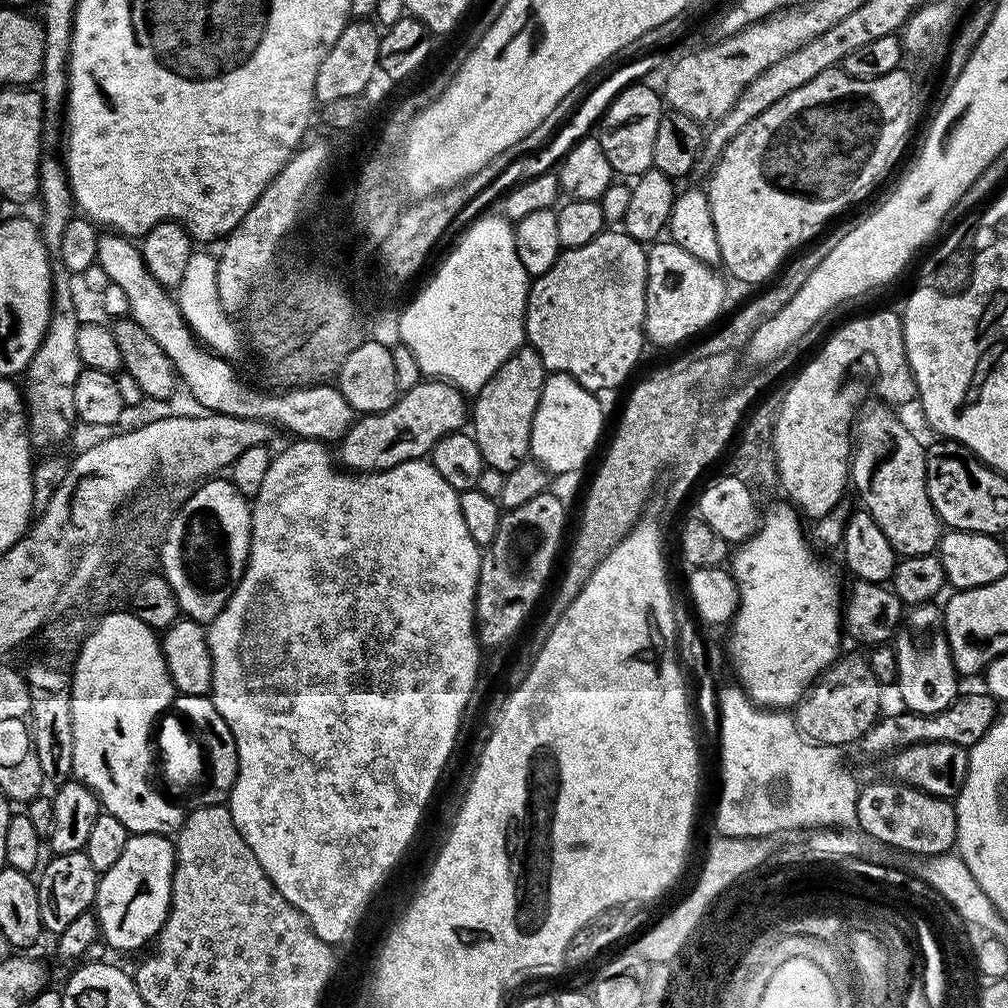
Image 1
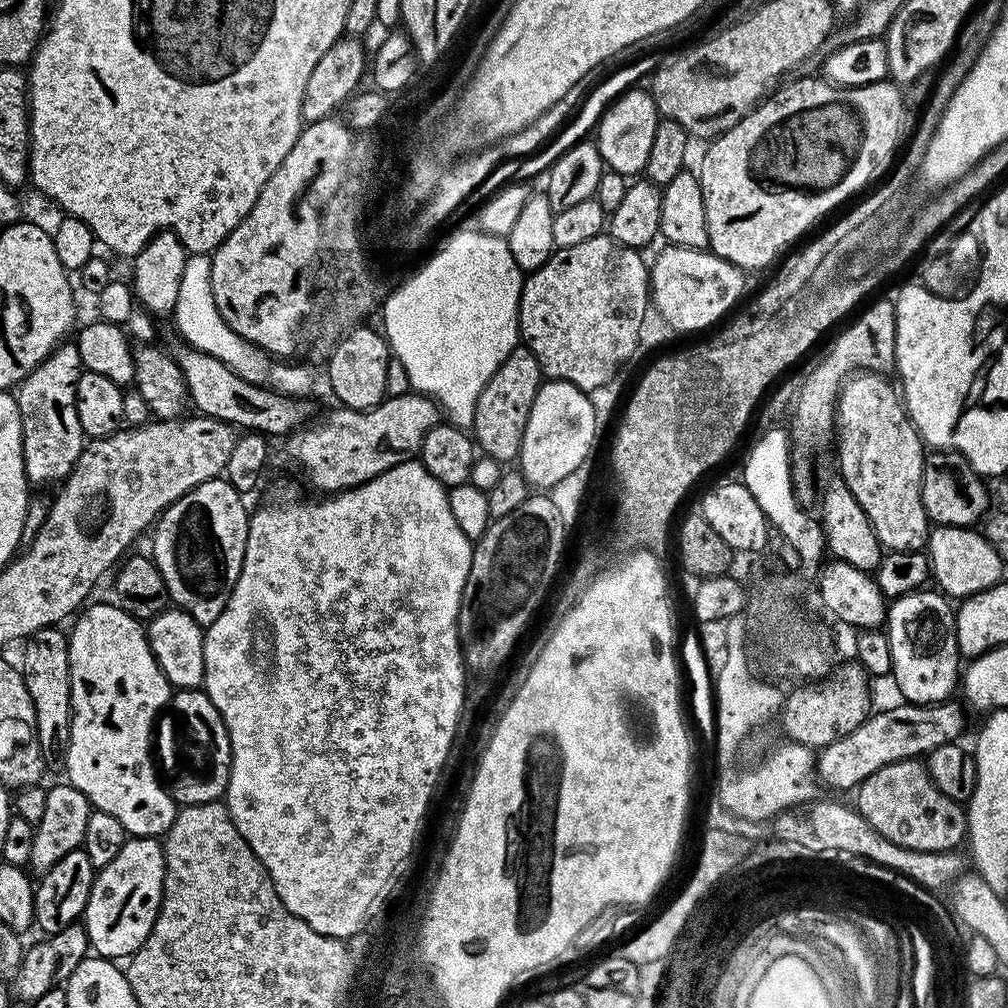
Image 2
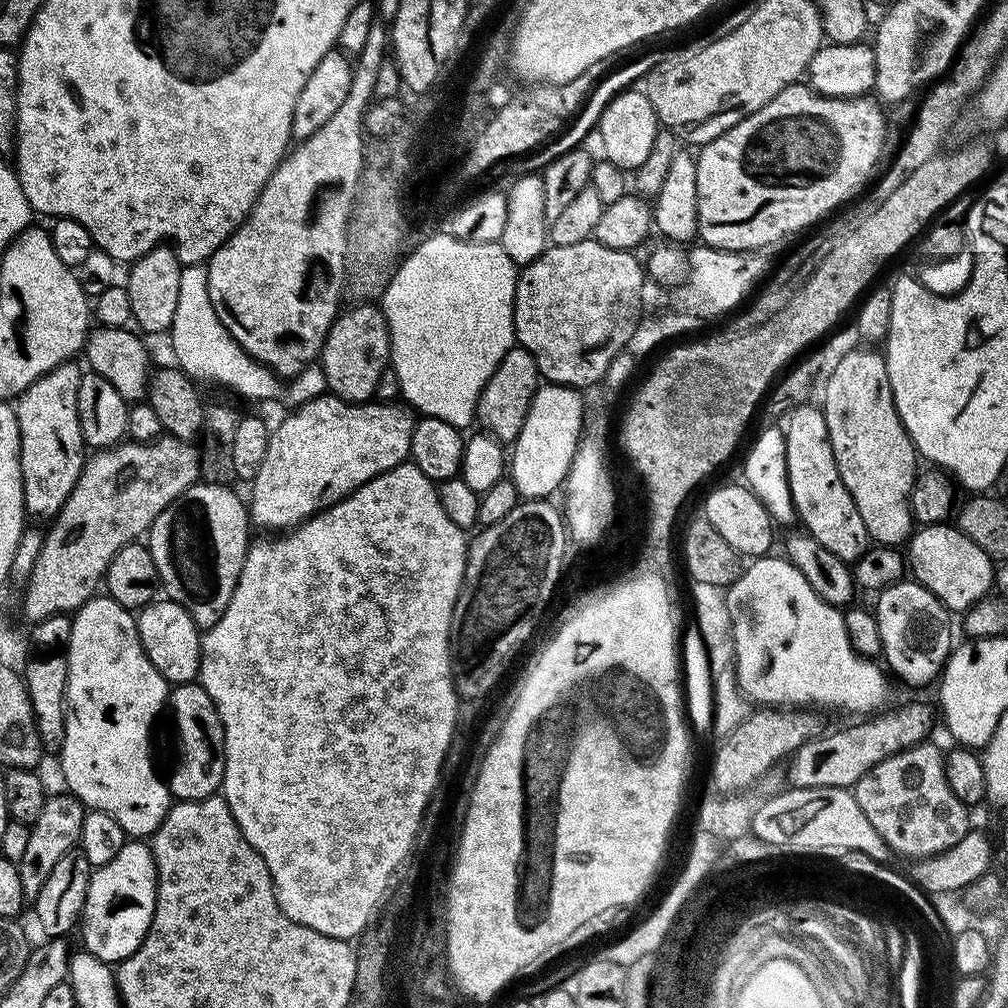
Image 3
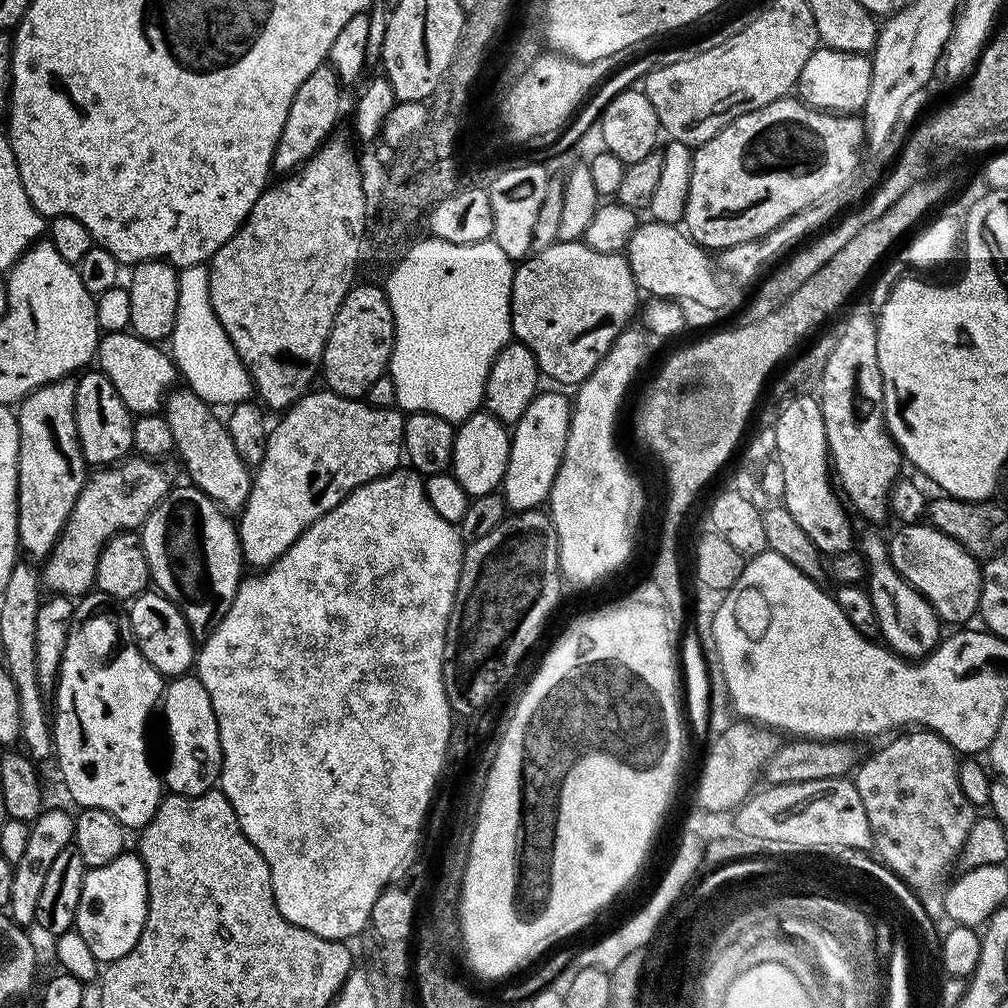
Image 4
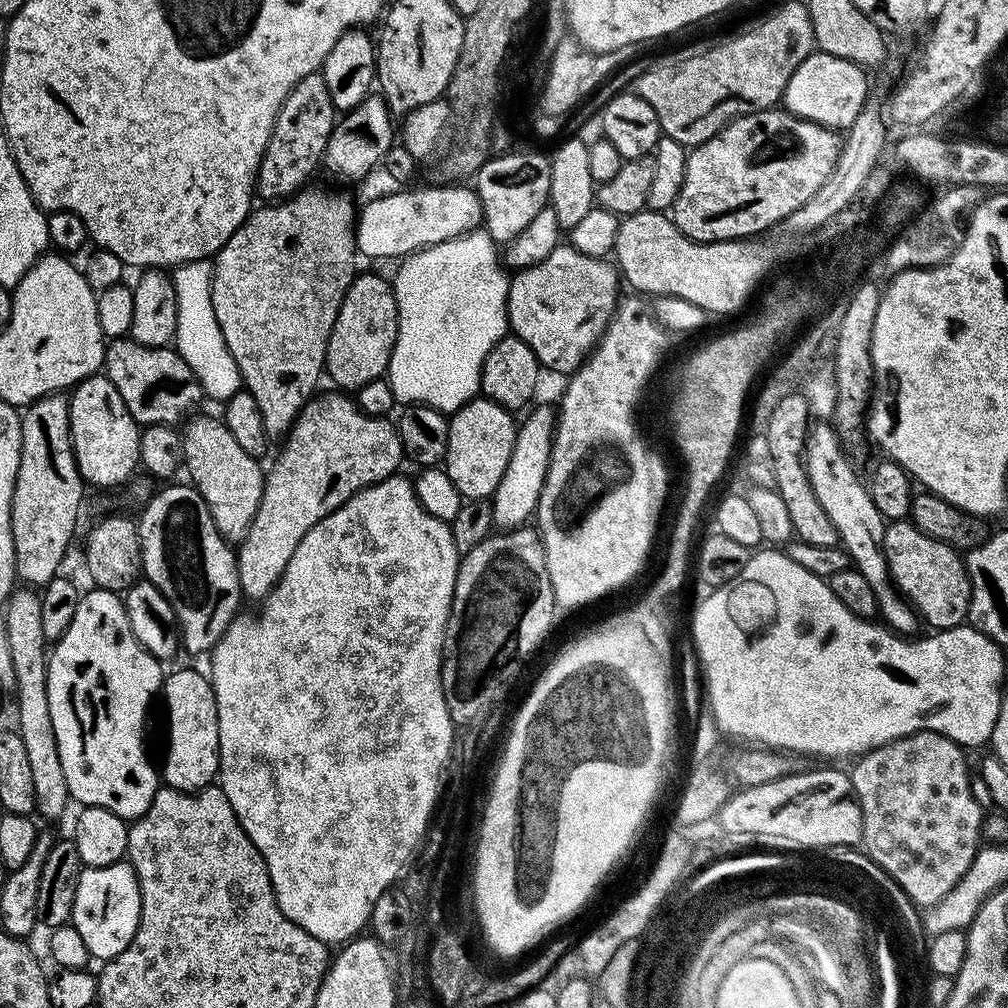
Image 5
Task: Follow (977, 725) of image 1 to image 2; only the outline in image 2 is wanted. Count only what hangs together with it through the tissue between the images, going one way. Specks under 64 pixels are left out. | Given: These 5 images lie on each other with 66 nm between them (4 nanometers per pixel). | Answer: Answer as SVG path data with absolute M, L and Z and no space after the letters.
M949 698L940 704L909 704L899 702L893 708L884 708L881 712L873 711L870 716L856 730L830 742L824 748L815 753L815 775L821 785L826 784L830 788L849 788L855 790L874 770L882 770L882 766L890 766L894 762L914 760L927 757L928 754L943 744L955 744L961 739L964 727L968 724L969 713L963 703L955 704L955 699Z

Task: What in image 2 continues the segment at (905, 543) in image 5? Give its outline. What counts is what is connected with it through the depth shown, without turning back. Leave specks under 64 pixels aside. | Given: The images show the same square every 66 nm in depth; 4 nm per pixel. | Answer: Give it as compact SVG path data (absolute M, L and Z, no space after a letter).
M945 524L933 527L928 533L926 555L934 584L936 580L935 587L956 602L963 600L965 596L973 596L982 590L993 588L1006 576L1006 565L998 551L987 540L983 531L975 527L959 528Z

